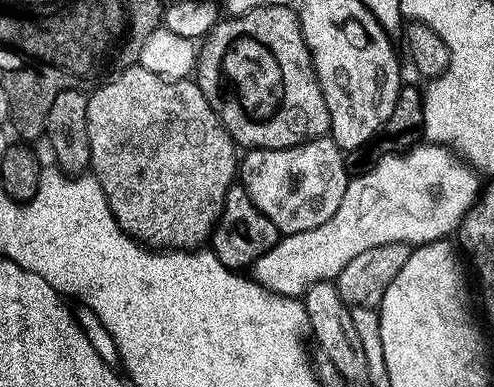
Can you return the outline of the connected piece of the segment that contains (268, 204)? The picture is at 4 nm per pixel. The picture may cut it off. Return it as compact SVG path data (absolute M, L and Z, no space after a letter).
M328 135L290 148L251 148L239 160L244 195L281 234L323 226L339 210L350 179L346 153Z

